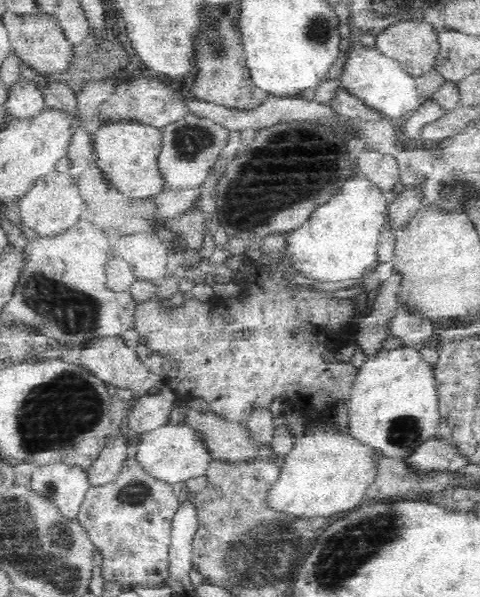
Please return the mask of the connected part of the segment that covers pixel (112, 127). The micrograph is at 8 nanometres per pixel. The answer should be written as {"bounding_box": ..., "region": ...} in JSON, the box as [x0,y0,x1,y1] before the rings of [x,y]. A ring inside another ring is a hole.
{"bounding_box":[95,122,170,199],"region":[[[115,122],[100,127],[95,136],[97,163],[104,171],[107,181],[122,193],[136,199],[146,199],[170,190],[170,185],[159,166],[159,155],[164,140],[160,128],[137,122]]]}

